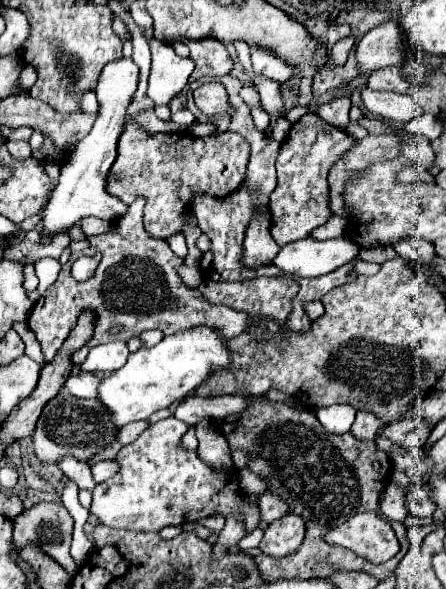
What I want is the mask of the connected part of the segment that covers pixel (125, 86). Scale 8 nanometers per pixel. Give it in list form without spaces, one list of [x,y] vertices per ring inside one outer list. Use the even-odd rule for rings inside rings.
[[[122,57],[120,61],[112,61],[102,69],[98,87],[96,87],[100,113],[94,121],[92,131],[74,147],[74,153],[70,153],[70,157],[66,159],[66,165],[62,165],[60,183],[58,183],[58,187],[52,189],[50,201],[42,209],[42,221],[44,221],[46,235],[52,237],[62,227],[70,227],[76,221],[90,217],[90,215],[112,221],[112,219],[128,213],[128,207],[124,203],[120,203],[116,197],[108,195],[104,185],[106,185],[106,175],[118,155],[116,153],[118,139],[124,133],[126,115],[128,115],[126,109],[132,103],[136,87],[138,87],[138,65],[132,59]]]

